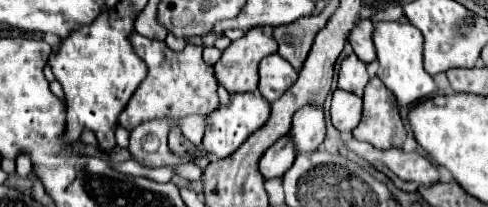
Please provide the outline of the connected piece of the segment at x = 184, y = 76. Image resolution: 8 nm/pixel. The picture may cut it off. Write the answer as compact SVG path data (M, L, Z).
M133 31L129 35L129 43L133 51L147 63L149 75L141 83L141 87L133 93L129 105L119 117L119 125L132 131L141 123L150 119L170 117L183 118L191 114L207 116L217 105L217 81L213 75L213 67L207 65L201 57L203 47L187 43L183 51L173 51L165 45L165 41L155 41Z

